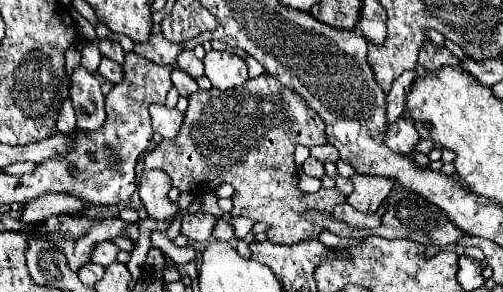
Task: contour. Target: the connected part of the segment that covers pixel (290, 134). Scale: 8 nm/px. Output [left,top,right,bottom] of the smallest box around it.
[145,74,345,244]

